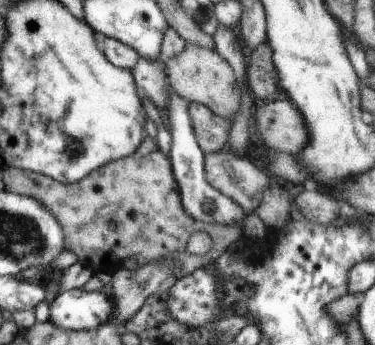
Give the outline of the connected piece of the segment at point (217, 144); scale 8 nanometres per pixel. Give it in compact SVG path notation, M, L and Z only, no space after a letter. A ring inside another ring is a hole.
M188 103L187 110L198 147L203 154L221 150L228 140L231 122L213 114L208 107L199 103Z

